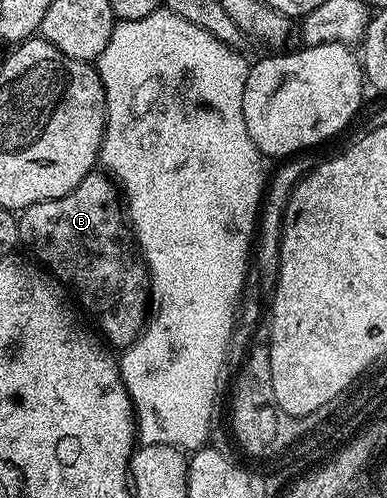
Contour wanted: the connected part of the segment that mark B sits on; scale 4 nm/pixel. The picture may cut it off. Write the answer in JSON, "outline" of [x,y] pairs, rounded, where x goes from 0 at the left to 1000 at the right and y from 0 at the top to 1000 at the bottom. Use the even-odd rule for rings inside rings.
{"outline":[[[276,347],[225,349],[202,378],[171,386],[171,394],[158,398],[132,398],[72,416],[49,432],[47,444],[52,484],[65,496],[72,492],[83,500],[80,516],[121,536],[183,588],[189,582],[207,596],[209,610],[248,637],[261,663],[256,669],[302,699],[336,693],[372,661],[388,629],[388,560],[380,540],[346,508],[336,462],[326,452],[326,430],[315,420],[315,392]]]}

